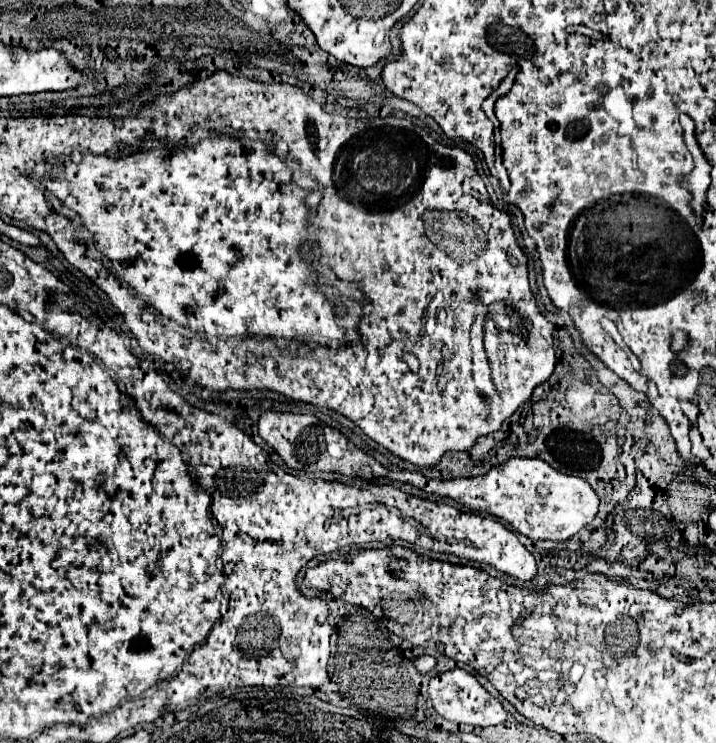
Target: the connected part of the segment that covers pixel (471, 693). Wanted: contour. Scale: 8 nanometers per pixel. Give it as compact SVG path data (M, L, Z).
M451 669L439 675L433 675L429 679L429 697L435 707L435 711L453 723L469 723L475 727L489 727L489 725L501 725L507 719L507 711L503 705L489 695L483 685L467 671L463 669Z

